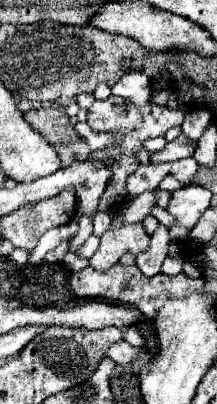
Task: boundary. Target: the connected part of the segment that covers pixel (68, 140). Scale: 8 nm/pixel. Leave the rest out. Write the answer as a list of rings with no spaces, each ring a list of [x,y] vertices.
[[[28,110],[24,112],[24,118],[38,134],[44,134],[44,138],[48,138],[48,142],[56,148],[62,168],[68,168],[74,160],[86,160],[86,156],[90,154],[90,148],[76,136],[68,116],[62,110]]]

